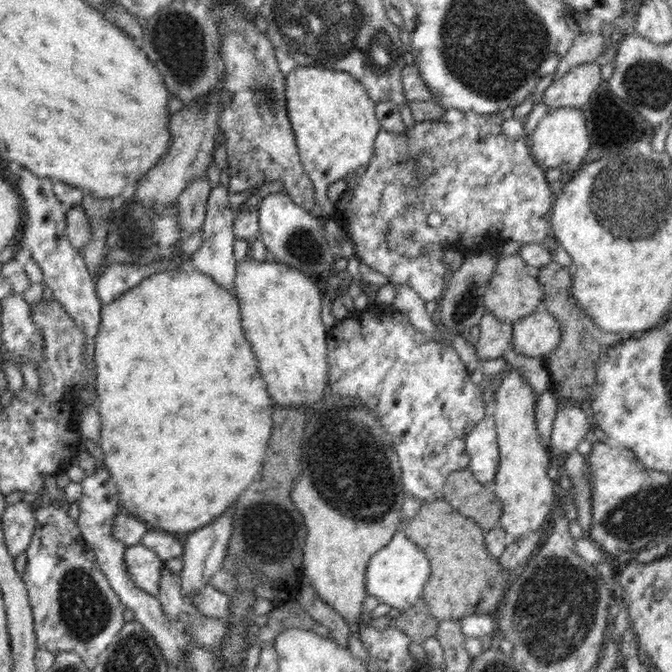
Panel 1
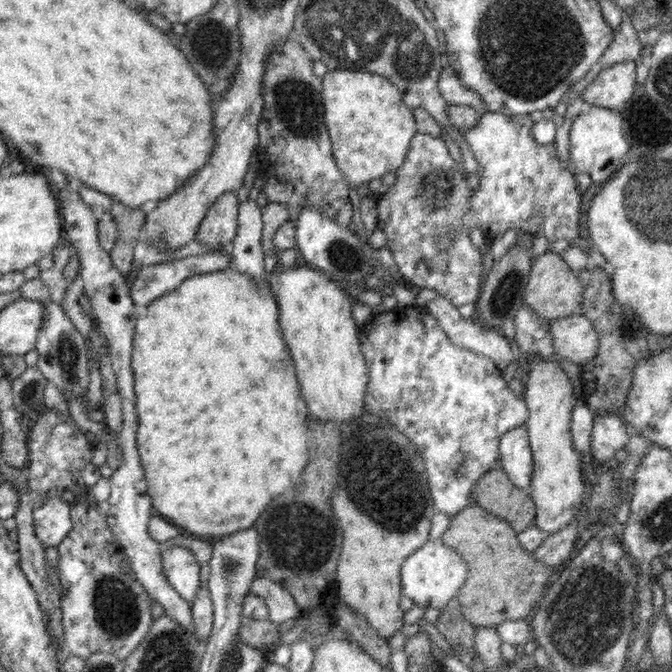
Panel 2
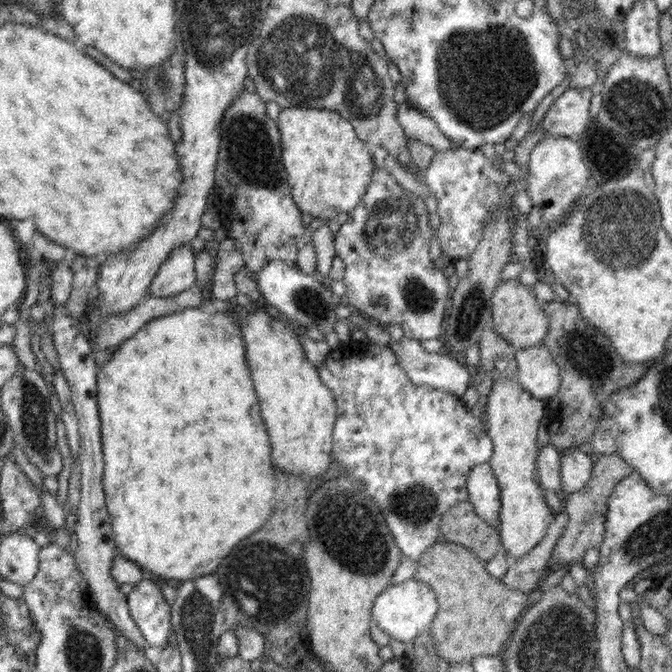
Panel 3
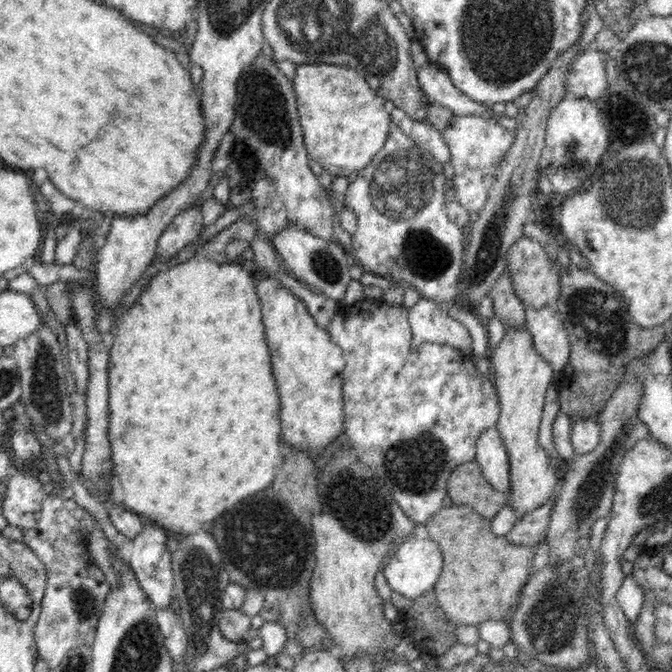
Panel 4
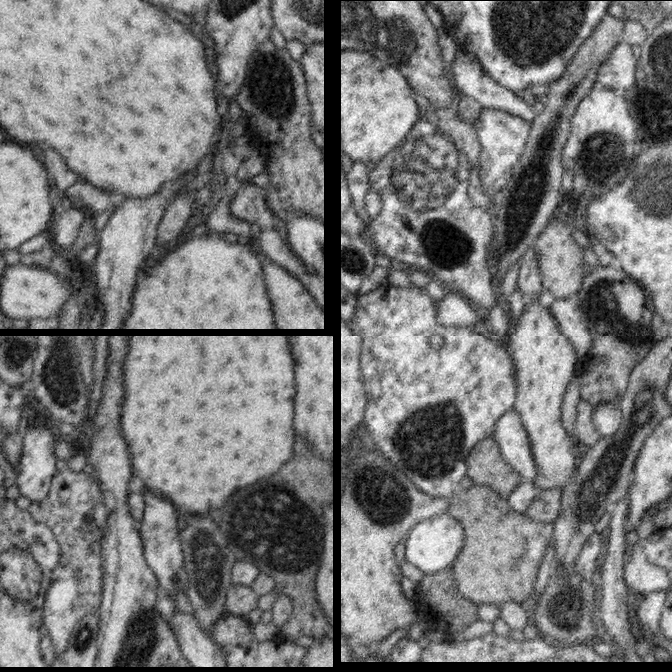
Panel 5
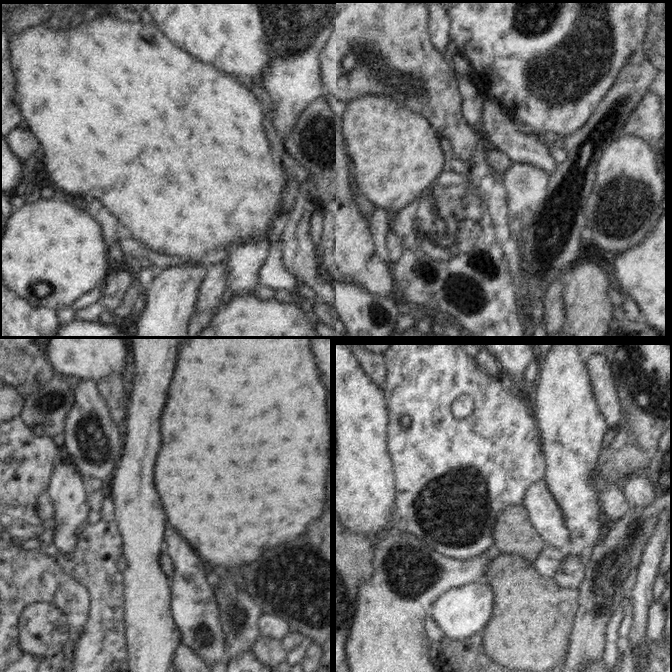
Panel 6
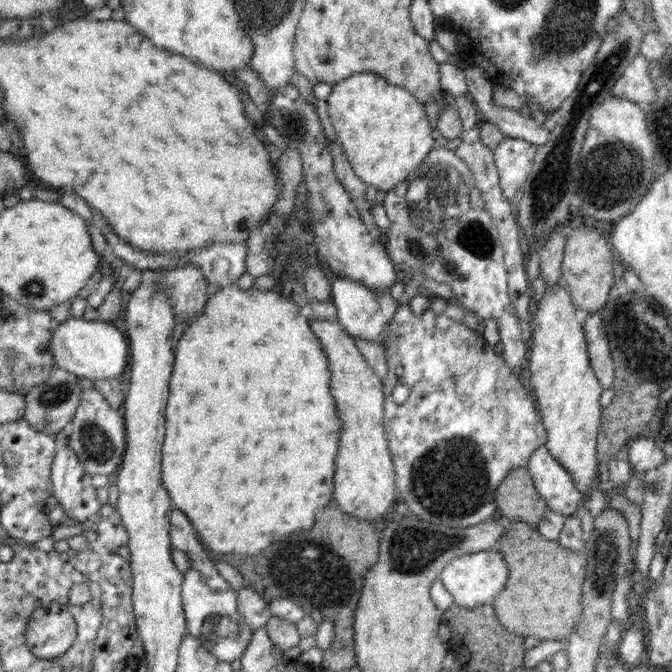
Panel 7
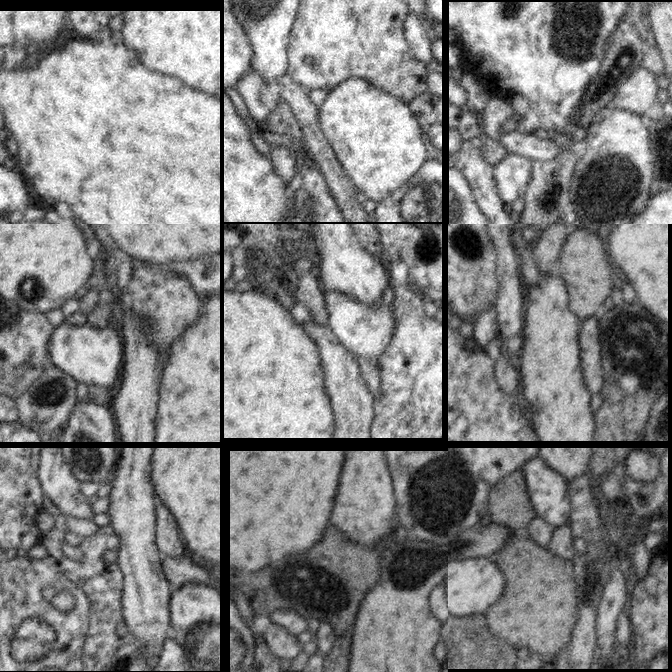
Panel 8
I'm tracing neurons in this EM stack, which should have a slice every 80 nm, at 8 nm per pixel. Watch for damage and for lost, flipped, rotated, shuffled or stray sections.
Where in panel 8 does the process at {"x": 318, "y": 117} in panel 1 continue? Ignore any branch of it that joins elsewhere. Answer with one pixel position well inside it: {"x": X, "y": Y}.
{"x": 376, "y": 136}

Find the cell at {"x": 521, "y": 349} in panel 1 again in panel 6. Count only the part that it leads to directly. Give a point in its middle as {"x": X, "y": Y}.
{"x": 598, "y": 367}

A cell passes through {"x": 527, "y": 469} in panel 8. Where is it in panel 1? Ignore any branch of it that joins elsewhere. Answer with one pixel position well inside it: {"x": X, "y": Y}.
{"x": 481, "y": 444}

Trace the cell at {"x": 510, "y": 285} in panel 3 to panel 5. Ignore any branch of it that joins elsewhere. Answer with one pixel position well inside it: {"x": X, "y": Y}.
{"x": 560, "y": 259}

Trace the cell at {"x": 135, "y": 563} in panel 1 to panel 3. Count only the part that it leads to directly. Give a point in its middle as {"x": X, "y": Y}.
{"x": 153, "y": 615}

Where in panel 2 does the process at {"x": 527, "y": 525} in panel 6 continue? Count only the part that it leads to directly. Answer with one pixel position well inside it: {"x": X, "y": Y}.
{"x": 495, "y": 493}

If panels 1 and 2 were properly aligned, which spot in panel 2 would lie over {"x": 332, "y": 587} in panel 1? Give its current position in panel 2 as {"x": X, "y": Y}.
{"x": 361, "y": 590}

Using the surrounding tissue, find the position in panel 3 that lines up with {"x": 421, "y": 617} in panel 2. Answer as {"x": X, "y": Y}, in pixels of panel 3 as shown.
{"x": 387, "y": 653}

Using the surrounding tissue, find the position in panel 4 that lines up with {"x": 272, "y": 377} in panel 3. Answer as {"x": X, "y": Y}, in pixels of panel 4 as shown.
{"x": 277, "y": 333}

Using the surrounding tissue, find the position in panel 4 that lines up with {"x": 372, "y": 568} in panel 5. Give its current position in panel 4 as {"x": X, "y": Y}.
{"x": 361, "y": 592}

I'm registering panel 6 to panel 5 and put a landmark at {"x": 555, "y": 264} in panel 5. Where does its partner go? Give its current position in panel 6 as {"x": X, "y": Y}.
{"x": 574, "y": 313}

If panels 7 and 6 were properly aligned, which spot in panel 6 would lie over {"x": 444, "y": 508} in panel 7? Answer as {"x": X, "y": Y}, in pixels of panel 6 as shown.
{"x": 445, "y": 537}

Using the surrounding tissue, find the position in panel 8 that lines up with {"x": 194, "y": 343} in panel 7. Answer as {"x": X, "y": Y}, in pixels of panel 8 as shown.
{"x": 182, "y": 346}

